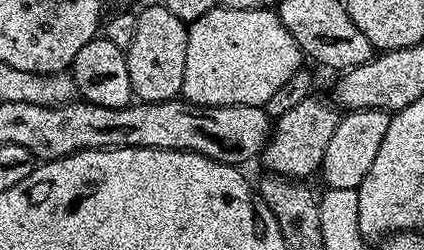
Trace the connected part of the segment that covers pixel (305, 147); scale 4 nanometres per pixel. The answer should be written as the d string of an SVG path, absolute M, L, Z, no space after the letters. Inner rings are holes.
M317 97L305 98L303 104L295 104L291 112L283 112L283 116L276 119L269 143L263 151L265 170L270 175L305 180L308 179L308 174L316 175L320 171L323 152L327 152L327 144L331 136L335 136L339 110L332 101L324 102L323 99Z

